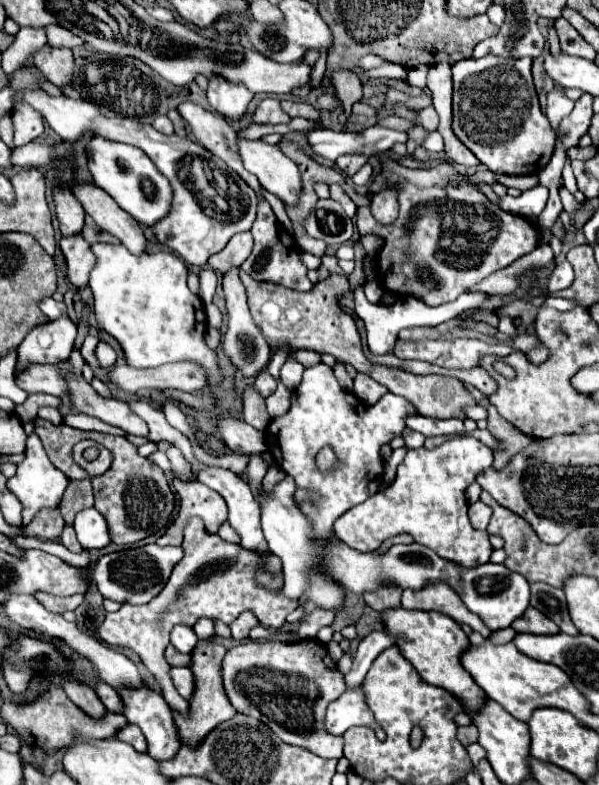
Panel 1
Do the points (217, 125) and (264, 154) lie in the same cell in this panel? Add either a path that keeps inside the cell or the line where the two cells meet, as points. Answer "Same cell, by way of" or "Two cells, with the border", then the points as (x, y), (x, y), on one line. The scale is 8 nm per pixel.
Two cells, with the border (237, 136), (235, 148), (239, 158), (242, 160), (243, 166), (258, 178), (261, 188)

